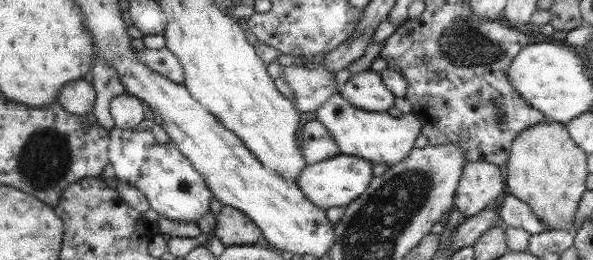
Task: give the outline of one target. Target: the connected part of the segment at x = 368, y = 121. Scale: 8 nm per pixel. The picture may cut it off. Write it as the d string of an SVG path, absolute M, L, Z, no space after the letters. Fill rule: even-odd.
M340 92L325 101L317 111L317 119L332 134L342 154L366 158L374 165L388 164L390 167L411 154L416 139L423 132L421 119L413 113L393 117L387 112L370 112L352 105Z

